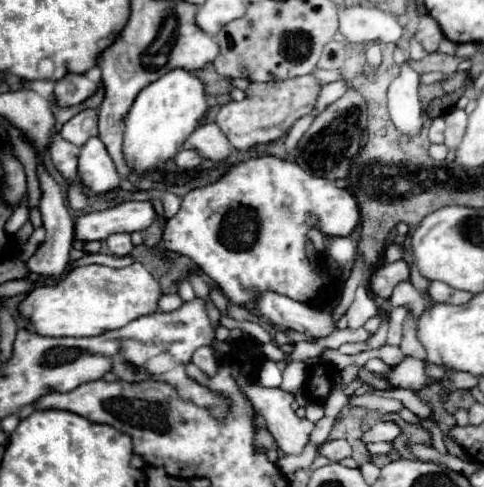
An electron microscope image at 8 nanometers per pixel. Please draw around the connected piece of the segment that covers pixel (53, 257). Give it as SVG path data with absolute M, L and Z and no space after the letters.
M44 167L38 169L40 175L40 185L42 185L42 199L40 199L40 211L42 211L42 219L44 219L44 229L46 229L46 239L42 243L42 247L26 261L26 267L30 269L30 273L38 273L38 275L54 275L54 279L62 279L68 269L70 269L70 249L72 249L72 241L74 241L74 221L70 217L70 213L66 211L60 187L56 185L56 181L48 175L48 171Z

